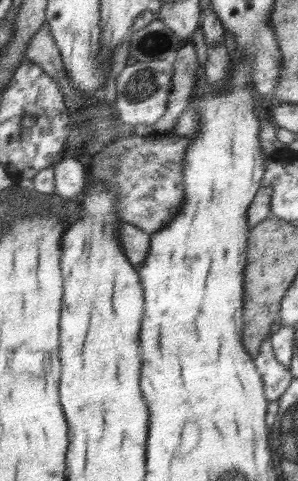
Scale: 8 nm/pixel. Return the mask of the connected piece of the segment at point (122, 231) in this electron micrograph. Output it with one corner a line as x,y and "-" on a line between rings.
122,220
119,221
119,235
117,236
121,240
121,247
123,247
127,260
133,266
141,267
149,253
149,247
151,247
151,236

